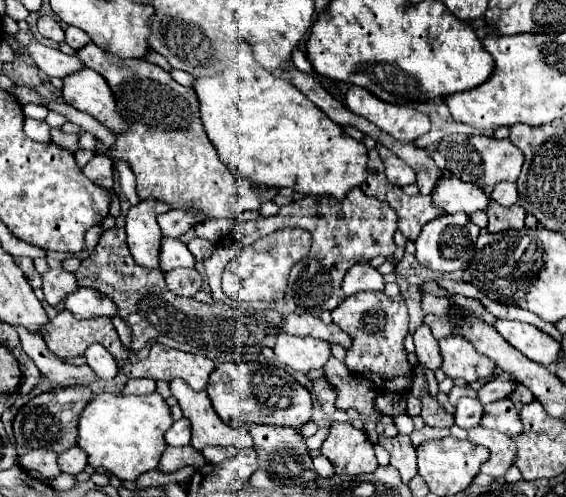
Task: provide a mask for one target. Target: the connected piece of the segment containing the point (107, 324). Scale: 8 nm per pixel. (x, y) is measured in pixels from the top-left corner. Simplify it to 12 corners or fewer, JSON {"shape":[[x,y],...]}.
{"shape":[[60,311],[40,327],[58,357],[102,343],[116,361],[128,351],[108,317],[80,321]]}

